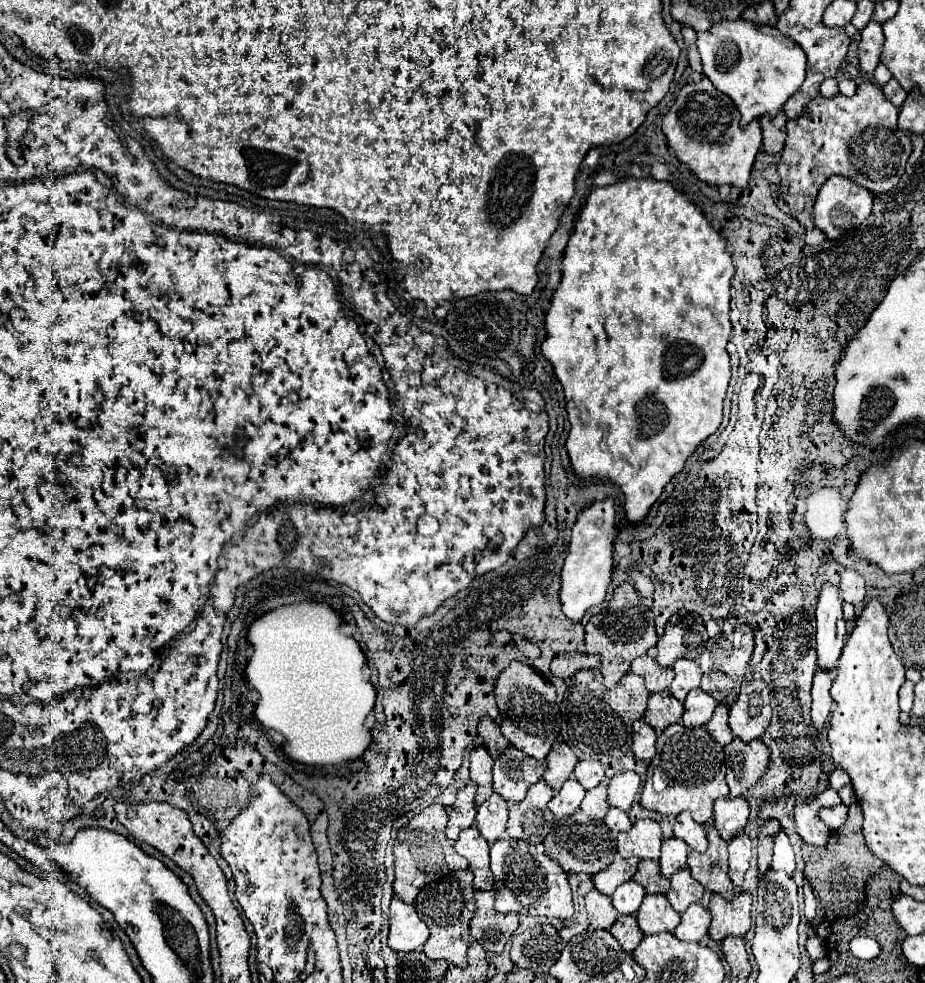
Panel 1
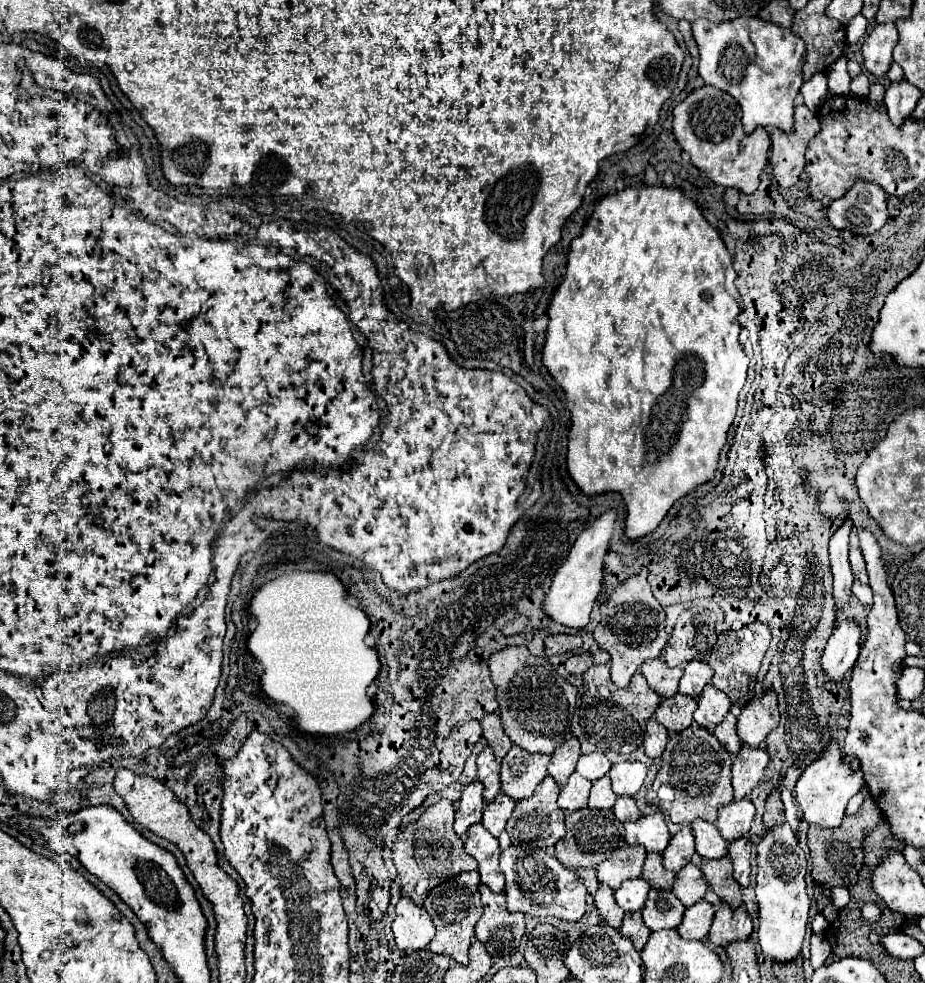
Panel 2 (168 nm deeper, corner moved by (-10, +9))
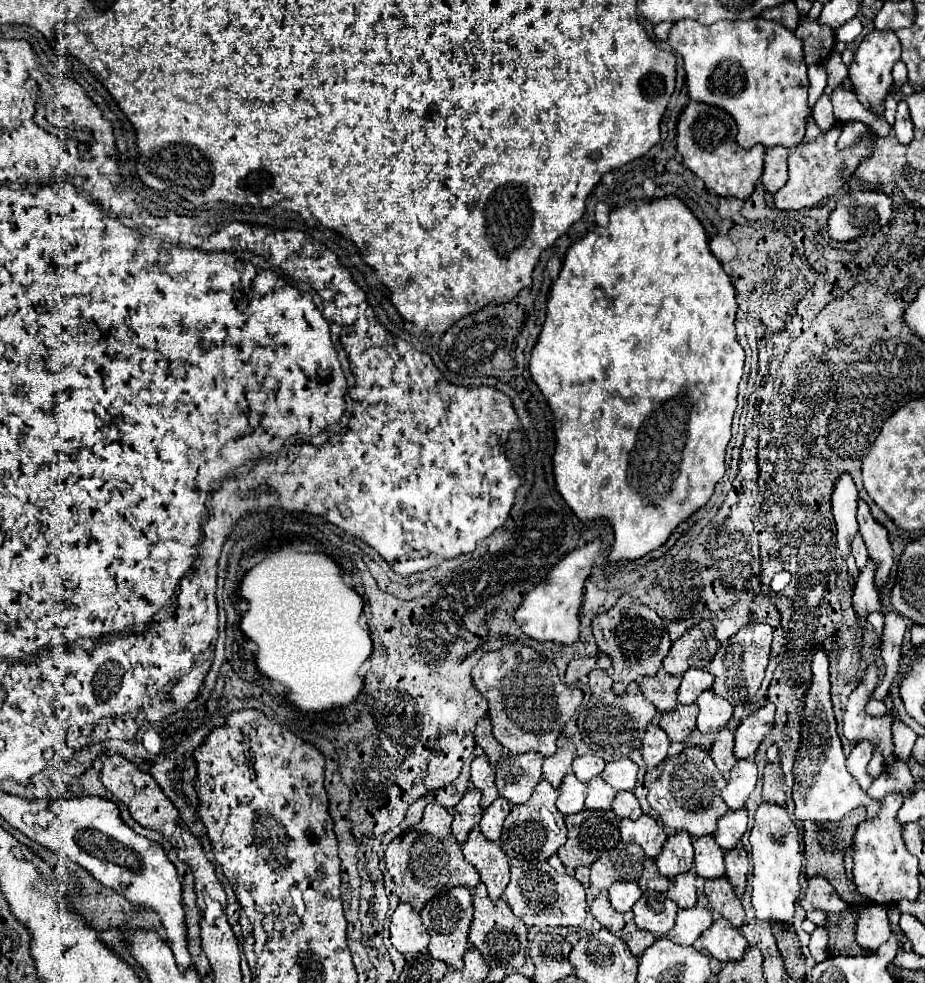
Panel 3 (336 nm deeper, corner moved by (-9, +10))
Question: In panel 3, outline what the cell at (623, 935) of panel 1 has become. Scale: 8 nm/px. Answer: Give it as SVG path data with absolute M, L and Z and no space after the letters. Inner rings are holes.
M628 921L628 923L624 925L624 929L620 931L620 937L628 943L628 947L630 947L632 955L636 955L636 957L640 957L640 955L644 953L644 949L646 949L646 947L650 947L650 945L656 941L652 933L638 931L638 929L636 929L636 925L634 925L634 921Z

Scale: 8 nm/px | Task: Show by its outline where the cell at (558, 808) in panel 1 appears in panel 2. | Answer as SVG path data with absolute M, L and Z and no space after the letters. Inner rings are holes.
M573 772L569 776L569 782L559 792L559 808L565 814L571 814L579 808L585 808L587 798L589 798L589 790L591 790L591 782L587 778L579 776L577 772Z

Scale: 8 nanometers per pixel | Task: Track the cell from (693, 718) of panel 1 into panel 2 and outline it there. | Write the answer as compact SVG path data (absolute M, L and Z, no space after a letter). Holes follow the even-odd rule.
M707 684L697 700L697 710L693 716L699 726L713 730L725 718L729 708L731 708L731 702L729 702L727 694L717 690L715 686Z

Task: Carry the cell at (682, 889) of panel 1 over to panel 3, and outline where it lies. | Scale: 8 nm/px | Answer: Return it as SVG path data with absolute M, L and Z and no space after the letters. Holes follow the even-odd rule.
M688 871L670 881L666 897L672 899L680 909L690 909L696 905L696 899L698 899L696 893L698 893L698 877L696 873Z

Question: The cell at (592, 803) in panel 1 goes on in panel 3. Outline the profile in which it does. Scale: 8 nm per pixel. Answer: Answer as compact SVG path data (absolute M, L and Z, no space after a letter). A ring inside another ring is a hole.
M594 777L588 783L588 797L586 797L586 809L610 809L610 803L614 799L616 791L610 789L600 777Z

